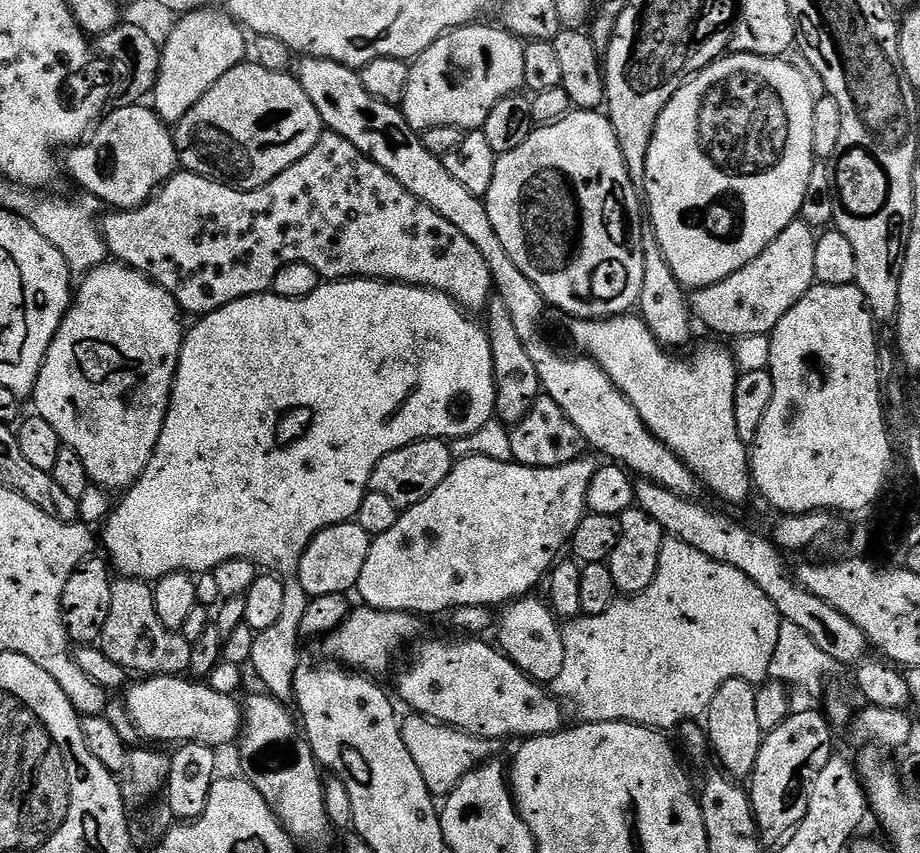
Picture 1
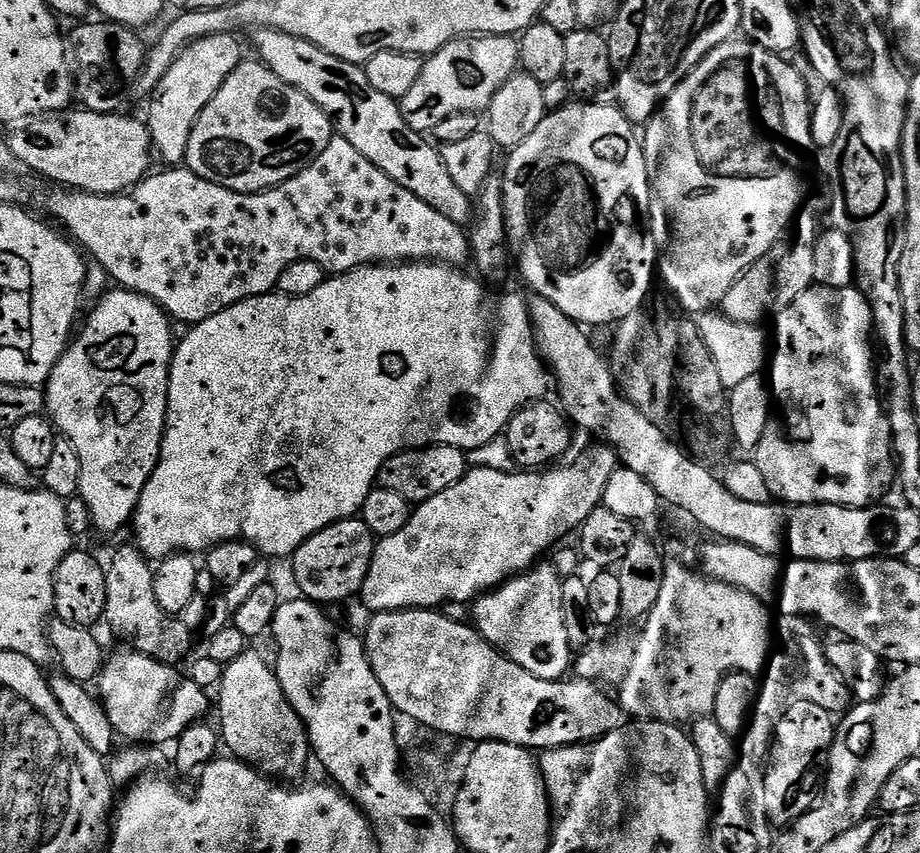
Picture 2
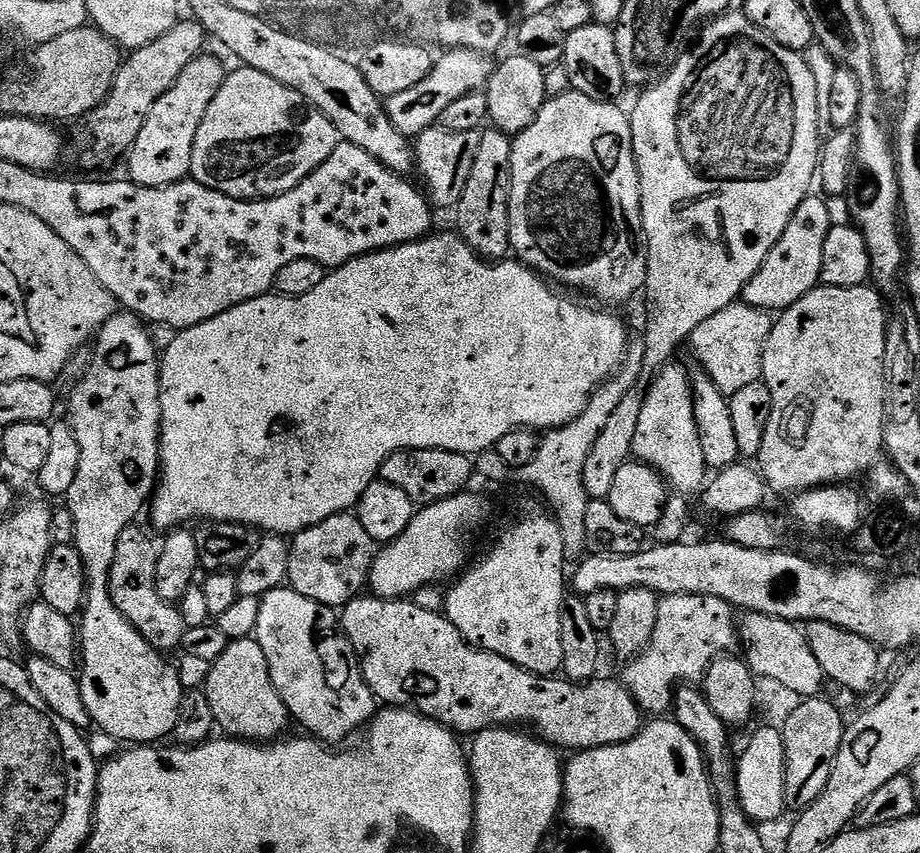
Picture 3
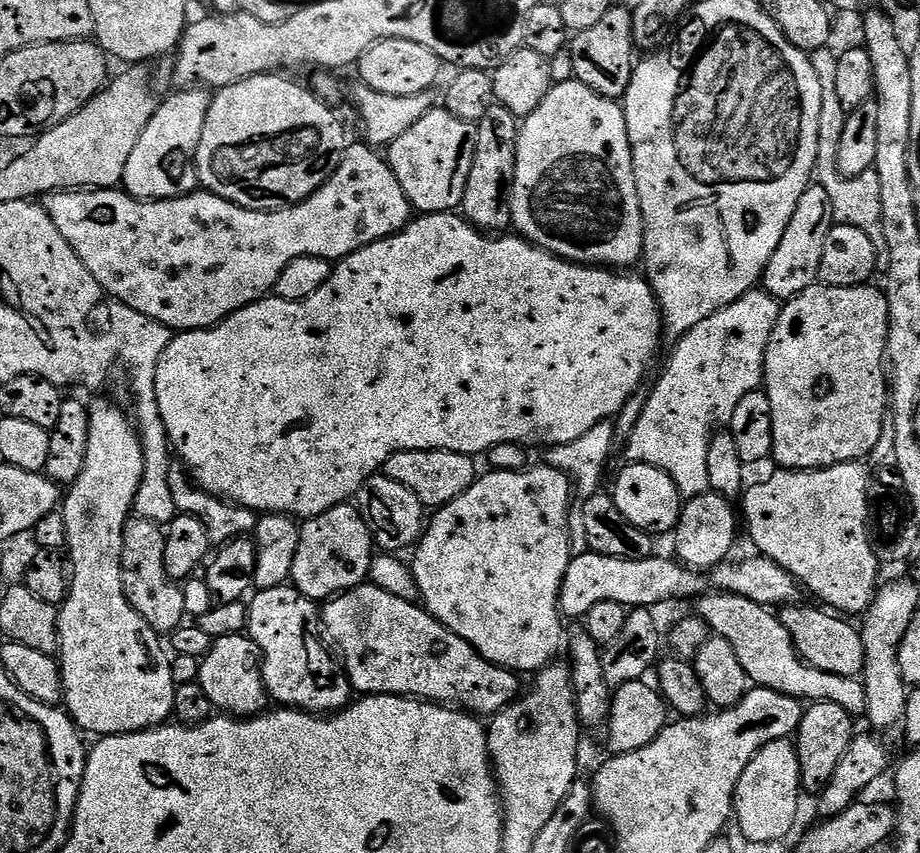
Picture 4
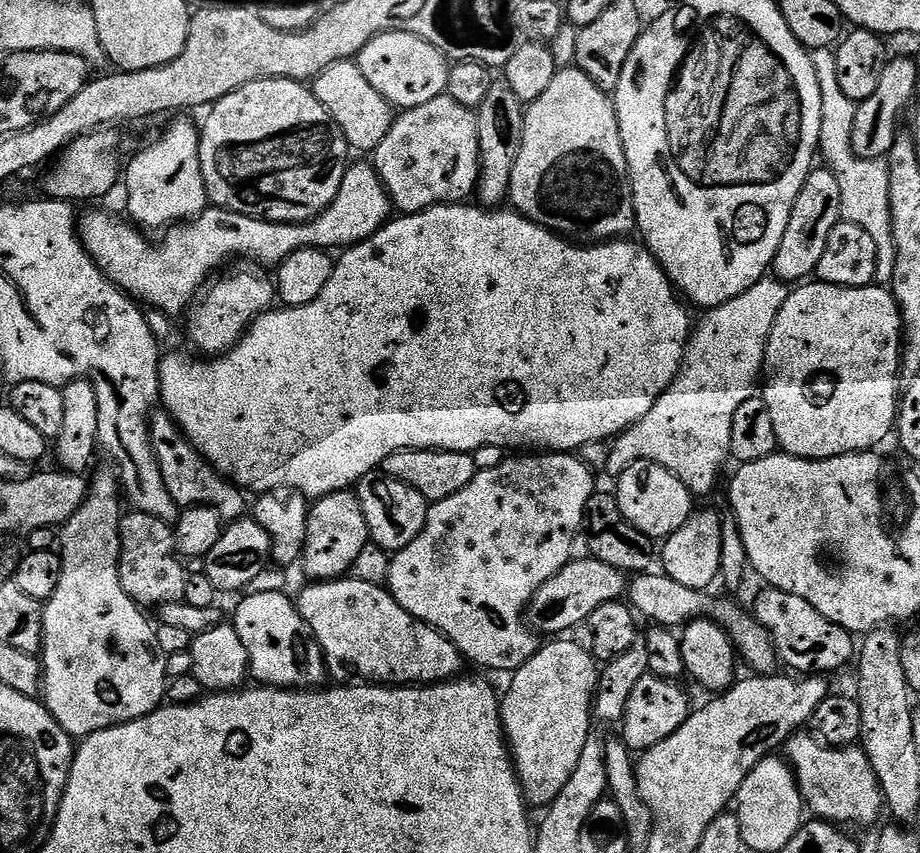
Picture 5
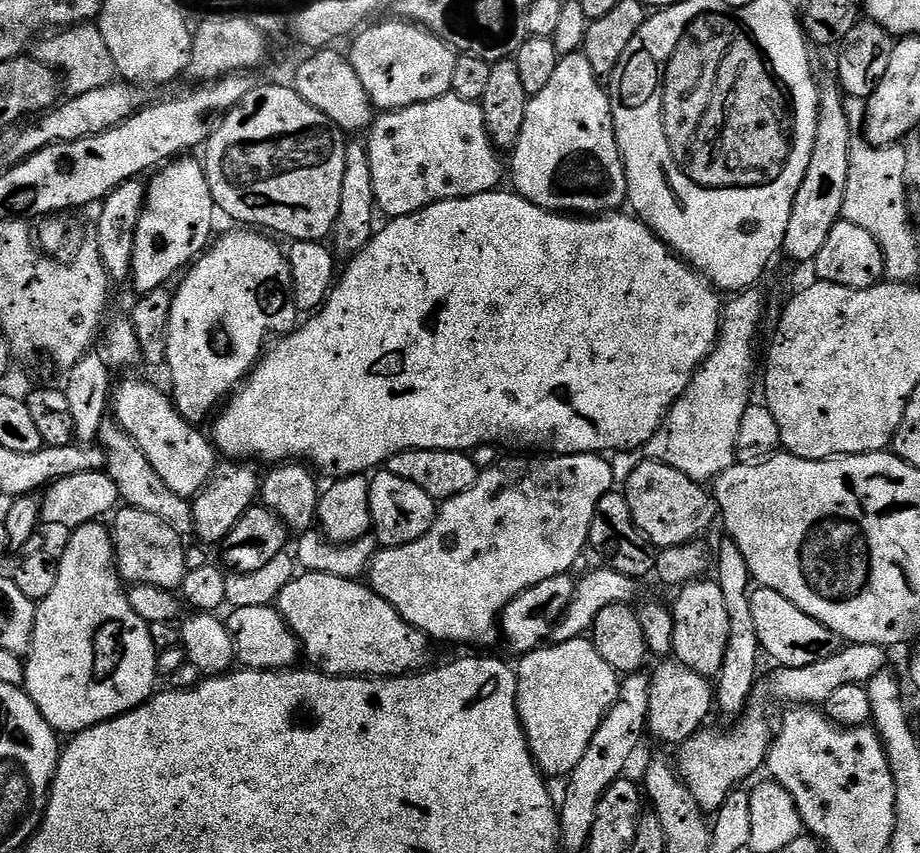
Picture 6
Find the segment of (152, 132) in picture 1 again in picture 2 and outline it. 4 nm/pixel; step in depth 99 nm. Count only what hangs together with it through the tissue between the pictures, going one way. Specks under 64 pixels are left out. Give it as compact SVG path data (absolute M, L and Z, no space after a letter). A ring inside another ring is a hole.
M72 111L33 116L17 123L13 127L16 129L10 134L7 133L6 139L14 158L28 172L37 172L38 175L53 180L56 183L53 185L78 192L89 192L95 196L118 196L121 192L129 192L146 179L150 172L148 167L151 166L152 160L154 161L154 153L148 126L143 119L135 120L132 116L110 112Z

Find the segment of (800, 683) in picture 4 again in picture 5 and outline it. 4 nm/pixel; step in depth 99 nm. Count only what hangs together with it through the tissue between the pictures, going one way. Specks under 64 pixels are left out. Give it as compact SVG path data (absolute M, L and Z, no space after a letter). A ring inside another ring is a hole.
M662 572L654 573L639 573L628 586L629 605L641 617L646 616L652 620L651 623L657 625L661 625L664 620L681 620L686 624L694 619L713 619L730 636L739 657L752 668L751 671L769 675L777 669L775 666L778 665L778 657L769 632L751 613L744 613L743 608L732 600L710 596L711 593L706 590L688 588Z

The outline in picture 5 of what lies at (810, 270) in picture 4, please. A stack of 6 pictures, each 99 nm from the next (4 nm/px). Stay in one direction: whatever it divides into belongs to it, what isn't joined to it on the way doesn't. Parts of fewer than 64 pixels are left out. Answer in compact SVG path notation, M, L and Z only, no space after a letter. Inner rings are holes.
M826 166L813 167L812 173L806 178L806 186L802 186L802 194L798 194L798 202L794 202L794 210L790 210L790 222L786 222L782 246L778 246L778 254L772 263L771 271L777 280L796 286L815 273L818 262L822 262L822 253L826 250L826 238L830 238L830 230L841 223L841 202L838 178L834 178L834 174Z

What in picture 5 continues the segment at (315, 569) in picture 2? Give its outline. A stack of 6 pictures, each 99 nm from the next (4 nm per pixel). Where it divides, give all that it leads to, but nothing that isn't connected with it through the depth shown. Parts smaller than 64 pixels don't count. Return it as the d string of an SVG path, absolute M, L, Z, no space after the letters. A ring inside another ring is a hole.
M345 490L321 496L308 510L302 569L312 582L347 577L354 562L358 562L358 554L362 554L369 542L366 514L362 514L362 506L355 491Z

